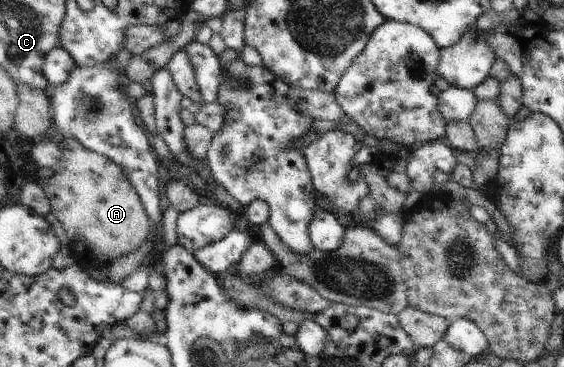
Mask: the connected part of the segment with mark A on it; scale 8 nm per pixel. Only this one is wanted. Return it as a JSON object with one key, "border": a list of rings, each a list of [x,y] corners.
{"border":[[[65,137],[58,145],[62,148],[61,158],[52,166],[53,175],[42,181],[42,187],[48,196],[53,216],[67,233],[76,264],[85,269],[104,268],[115,258],[135,252],[149,236],[150,220],[141,197],[133,190],[123,169],[109,157],[85,148],[75,137]]]}

